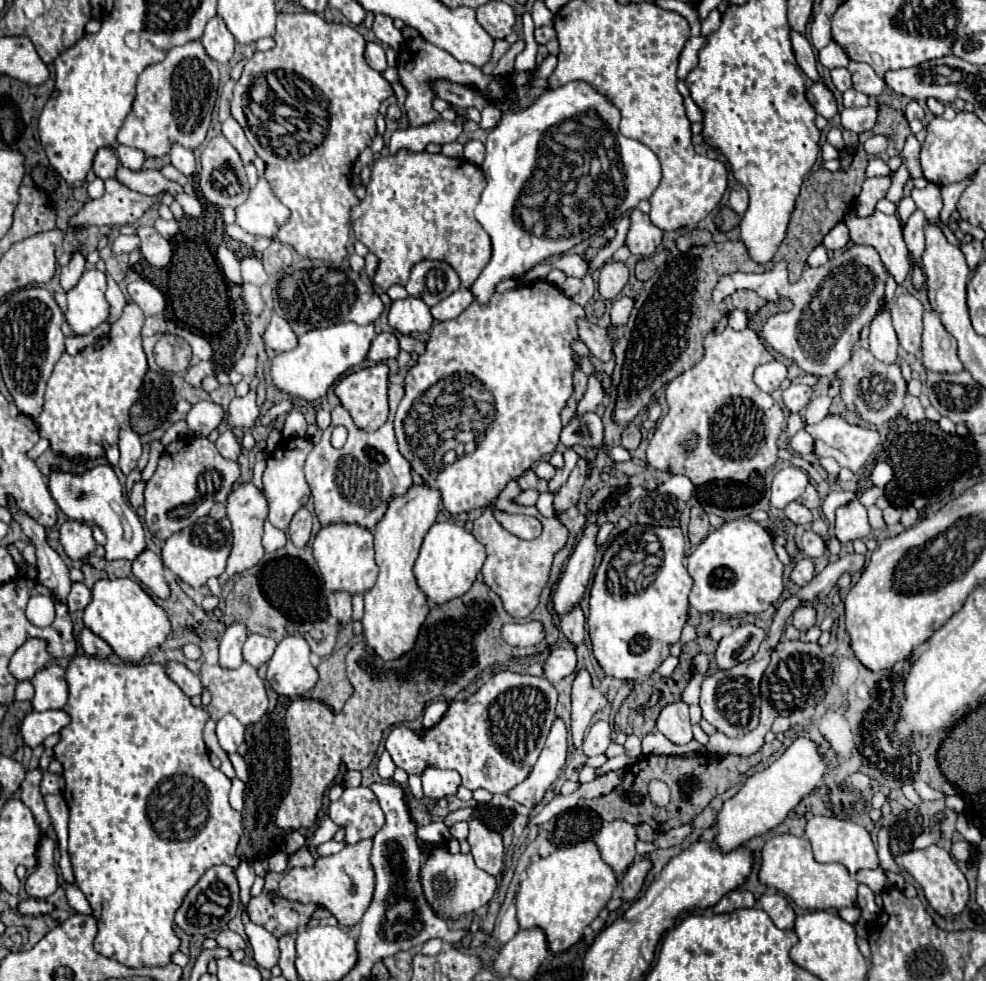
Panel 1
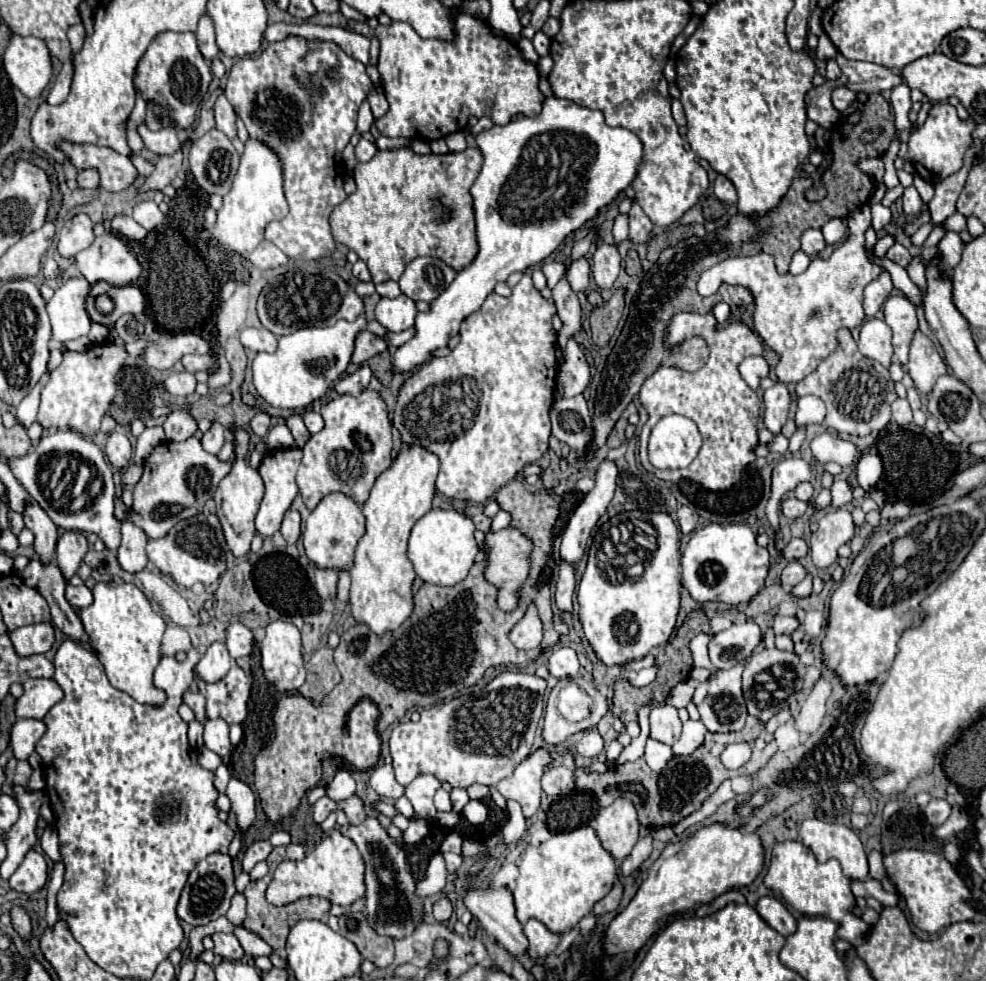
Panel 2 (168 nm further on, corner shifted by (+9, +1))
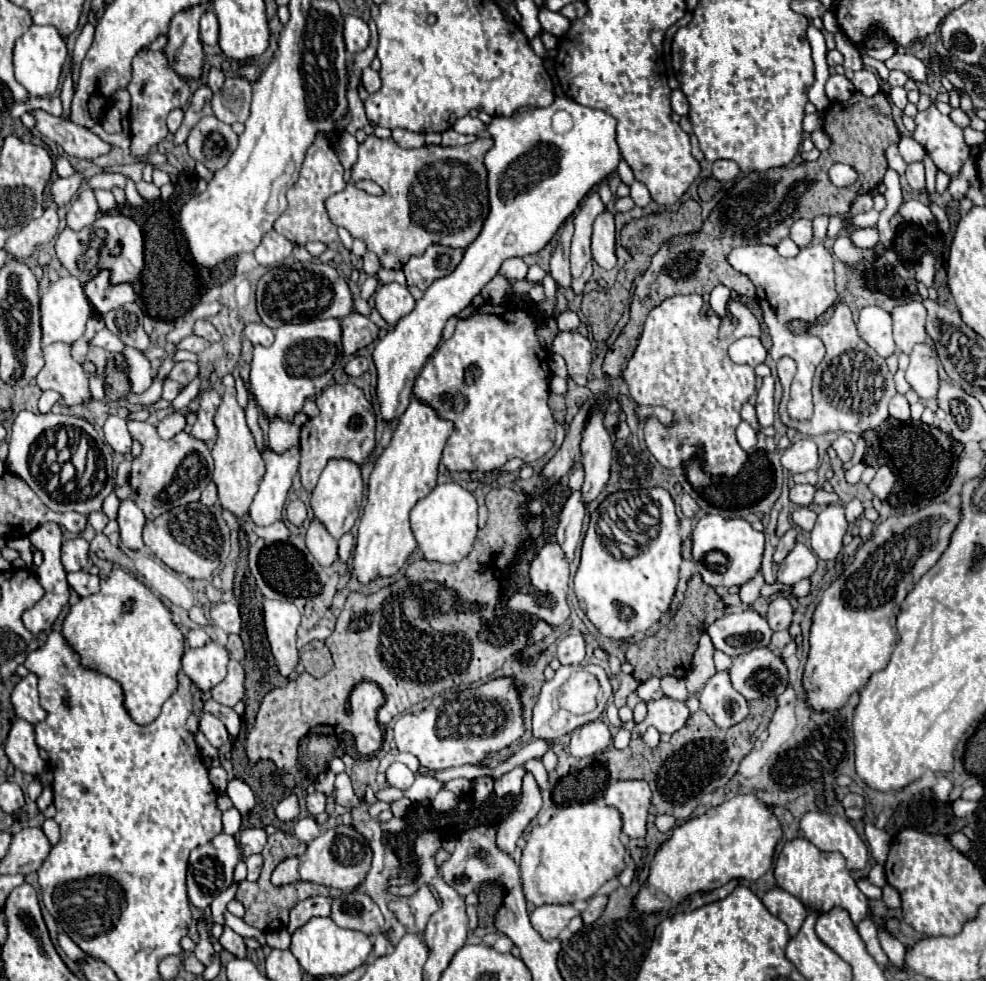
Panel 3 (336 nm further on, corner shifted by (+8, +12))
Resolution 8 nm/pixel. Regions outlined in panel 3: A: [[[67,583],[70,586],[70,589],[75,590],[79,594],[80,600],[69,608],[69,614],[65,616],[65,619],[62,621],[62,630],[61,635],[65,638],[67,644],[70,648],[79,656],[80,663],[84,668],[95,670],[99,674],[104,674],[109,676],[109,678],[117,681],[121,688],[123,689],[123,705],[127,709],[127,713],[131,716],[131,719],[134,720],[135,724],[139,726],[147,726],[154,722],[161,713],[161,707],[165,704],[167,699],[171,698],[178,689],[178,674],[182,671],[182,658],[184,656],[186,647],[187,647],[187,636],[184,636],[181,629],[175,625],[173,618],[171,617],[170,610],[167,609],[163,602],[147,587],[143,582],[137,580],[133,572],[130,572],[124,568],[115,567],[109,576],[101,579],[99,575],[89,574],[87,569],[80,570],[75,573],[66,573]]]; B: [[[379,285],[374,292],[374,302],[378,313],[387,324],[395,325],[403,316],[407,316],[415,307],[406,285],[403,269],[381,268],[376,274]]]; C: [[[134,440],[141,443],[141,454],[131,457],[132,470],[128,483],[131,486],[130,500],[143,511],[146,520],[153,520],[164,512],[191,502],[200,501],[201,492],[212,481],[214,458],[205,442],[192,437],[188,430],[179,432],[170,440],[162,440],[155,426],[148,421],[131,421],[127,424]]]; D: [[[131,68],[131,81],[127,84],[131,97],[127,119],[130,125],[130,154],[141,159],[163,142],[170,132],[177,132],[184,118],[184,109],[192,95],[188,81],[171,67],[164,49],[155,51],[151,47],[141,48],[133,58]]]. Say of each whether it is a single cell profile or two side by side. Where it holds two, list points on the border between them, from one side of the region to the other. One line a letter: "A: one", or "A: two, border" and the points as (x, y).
A: two, border (102, 579), (97, 591), (91, 595), (81, 597)
B: two, border (379, 284), (395, 282), (405, 285)
C: one
D: two, border (183, 109), (175, 107), (166, 116), (165, 124), (169, 132)

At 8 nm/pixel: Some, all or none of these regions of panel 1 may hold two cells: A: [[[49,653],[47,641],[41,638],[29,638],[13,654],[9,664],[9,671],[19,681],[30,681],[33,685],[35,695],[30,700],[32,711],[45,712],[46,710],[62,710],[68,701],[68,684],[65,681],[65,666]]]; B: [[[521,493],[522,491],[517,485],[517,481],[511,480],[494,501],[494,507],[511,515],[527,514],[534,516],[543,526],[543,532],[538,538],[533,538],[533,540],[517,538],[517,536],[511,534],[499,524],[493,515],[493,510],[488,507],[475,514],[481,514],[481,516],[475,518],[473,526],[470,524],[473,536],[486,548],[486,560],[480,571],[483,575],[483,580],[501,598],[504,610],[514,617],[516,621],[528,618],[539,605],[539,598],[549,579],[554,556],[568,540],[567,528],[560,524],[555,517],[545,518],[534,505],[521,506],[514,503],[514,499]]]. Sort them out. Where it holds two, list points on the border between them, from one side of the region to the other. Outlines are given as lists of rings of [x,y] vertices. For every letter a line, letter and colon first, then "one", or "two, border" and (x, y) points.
A: two, border (55, 661), (39, 670), (30, 680)
B: one

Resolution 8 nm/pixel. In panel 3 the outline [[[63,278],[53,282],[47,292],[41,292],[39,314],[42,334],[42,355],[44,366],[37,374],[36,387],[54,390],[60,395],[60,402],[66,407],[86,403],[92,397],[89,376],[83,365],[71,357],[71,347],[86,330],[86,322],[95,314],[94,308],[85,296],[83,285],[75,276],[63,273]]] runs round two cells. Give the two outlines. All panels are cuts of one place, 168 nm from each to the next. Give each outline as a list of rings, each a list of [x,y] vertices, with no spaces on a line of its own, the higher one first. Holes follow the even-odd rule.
[[[63,273],[63,278],[53,282],[47,292],[41,292],[39,314],[41,323],[42,345],[56,343],[73,345],[86,330],[86,322],[95,314],[94,308],[85,296],[83,285],[75,276]]]
[[[56,343],[42,347],[44,366],[37,374],[36,387],[54,390],[66,407],[86,403],[92,397],[89,376],[83,365],[71,357],[72,345]]]

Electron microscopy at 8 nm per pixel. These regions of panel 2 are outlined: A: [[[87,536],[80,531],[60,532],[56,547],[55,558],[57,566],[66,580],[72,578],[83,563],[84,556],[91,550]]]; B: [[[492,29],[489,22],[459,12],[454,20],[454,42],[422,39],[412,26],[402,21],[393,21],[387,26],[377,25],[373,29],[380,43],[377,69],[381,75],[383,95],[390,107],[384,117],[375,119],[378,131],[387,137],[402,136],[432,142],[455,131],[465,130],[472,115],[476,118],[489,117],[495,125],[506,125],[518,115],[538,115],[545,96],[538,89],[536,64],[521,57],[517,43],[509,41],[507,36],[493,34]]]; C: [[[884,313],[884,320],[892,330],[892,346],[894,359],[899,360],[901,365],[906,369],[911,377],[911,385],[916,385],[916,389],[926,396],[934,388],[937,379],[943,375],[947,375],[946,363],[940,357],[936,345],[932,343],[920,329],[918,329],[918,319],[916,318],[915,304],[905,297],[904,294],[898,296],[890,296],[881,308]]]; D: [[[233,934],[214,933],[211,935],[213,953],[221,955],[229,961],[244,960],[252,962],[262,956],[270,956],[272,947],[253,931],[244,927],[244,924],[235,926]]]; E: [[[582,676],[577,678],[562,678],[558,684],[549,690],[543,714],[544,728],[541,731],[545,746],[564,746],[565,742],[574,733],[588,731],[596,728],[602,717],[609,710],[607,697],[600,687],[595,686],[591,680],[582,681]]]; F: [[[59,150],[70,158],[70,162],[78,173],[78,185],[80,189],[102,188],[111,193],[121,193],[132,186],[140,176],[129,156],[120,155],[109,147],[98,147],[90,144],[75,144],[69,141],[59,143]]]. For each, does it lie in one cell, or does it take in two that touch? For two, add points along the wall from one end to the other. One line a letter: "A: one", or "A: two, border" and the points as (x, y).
A: one
B: one
C: two, border (917, 328), (911, 336), (908, 360), (905, 367)
D: two, border (232, 934), (243, 948), (246, 958)
E: one
F: two, border (79, 170), (88, 167), (95, 169), (98, 174), (99, 187)

